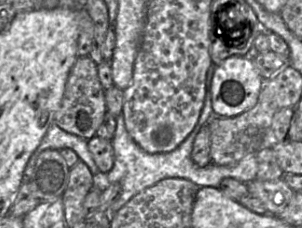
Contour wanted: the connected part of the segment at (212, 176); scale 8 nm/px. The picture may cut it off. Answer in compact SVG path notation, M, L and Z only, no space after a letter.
M212 63L209 67L207 78L206 78L206 96L205 102L200 114L198 123L190 135L173 151L167 153L155 153L151 154L144 151L140 146L133 140L131 135L126 129L124 116L119 114L117 118L117 125L114 137L112 139L112 145L114 149L114 166L106 173L106 176L110 183L119 183L121 185L121 192L116 201L112 204L111 209L113 212L117 212L122 208L132 197L145 189L155 185L159 181L166 178L183 178L192 181L200 187L213 187L219 188L221 181L225 178L234 178L241 182L248 183L256 179L258 164L256 154L248 154L241 159L234 166L221 166L213 163L207 166L200 167L192 160L192 150L194 140L201 128L205 125L208 119L213 115L212 108L212 79L216 67L218 65Z

